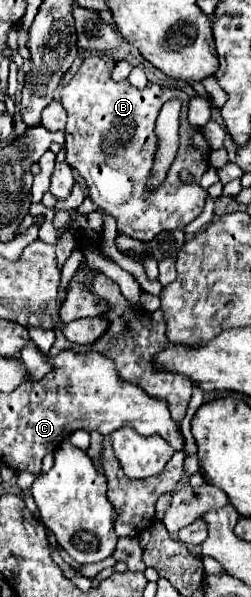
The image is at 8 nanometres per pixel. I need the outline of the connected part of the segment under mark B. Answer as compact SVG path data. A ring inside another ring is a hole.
M86 57L72 81L62 87L60 101L68 113L64 143L66 161L70 167L76 167L80 177L86 181L90 199L116 219L118 233L148 243L160 231L184 229L200 215L208 191L198 185L198 179L208 169L212 149L202 129L192 127L186 119L186 101L190 97L184 91L168 89L152 81L144 89L136 89L128 83L128 79L114 81L114 67L116 61L112 57ZM174 97L184 101L180 111L180 151L164 185L158 191L146 191L146 181L150 177L156 153L156 117L162 105ZM182 169L188 169L196 181L182 185L178 179Z

